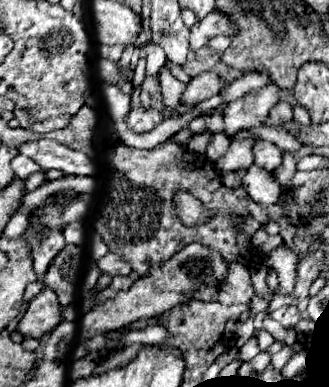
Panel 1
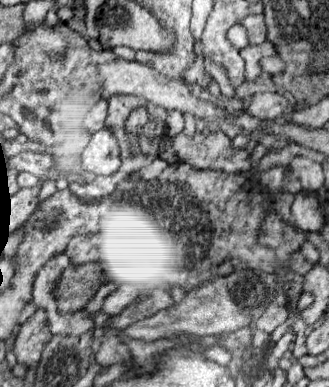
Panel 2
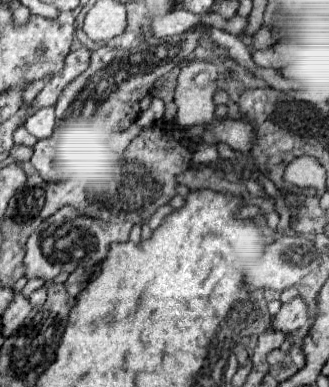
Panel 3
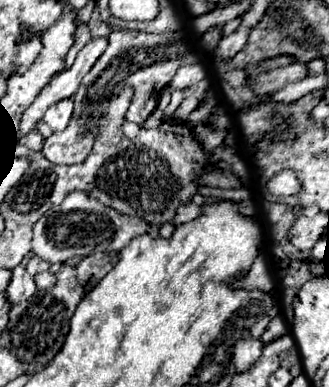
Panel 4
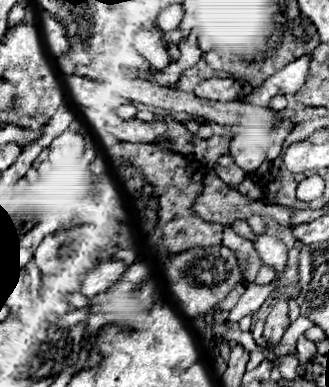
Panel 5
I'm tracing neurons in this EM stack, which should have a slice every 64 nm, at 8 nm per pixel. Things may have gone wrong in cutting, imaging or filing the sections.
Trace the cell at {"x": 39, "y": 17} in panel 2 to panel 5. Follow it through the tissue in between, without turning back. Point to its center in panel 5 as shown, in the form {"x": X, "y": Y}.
{"x": 1, "y": 5}

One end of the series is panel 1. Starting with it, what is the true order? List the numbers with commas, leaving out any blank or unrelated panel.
1, 2, 5, 4, 3

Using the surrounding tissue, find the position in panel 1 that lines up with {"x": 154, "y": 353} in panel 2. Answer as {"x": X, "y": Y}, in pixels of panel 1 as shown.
{"x": 116, "y": 337}

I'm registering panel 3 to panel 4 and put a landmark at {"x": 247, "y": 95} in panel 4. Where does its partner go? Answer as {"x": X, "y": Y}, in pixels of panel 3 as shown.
{"x": 262, "y": 84}

